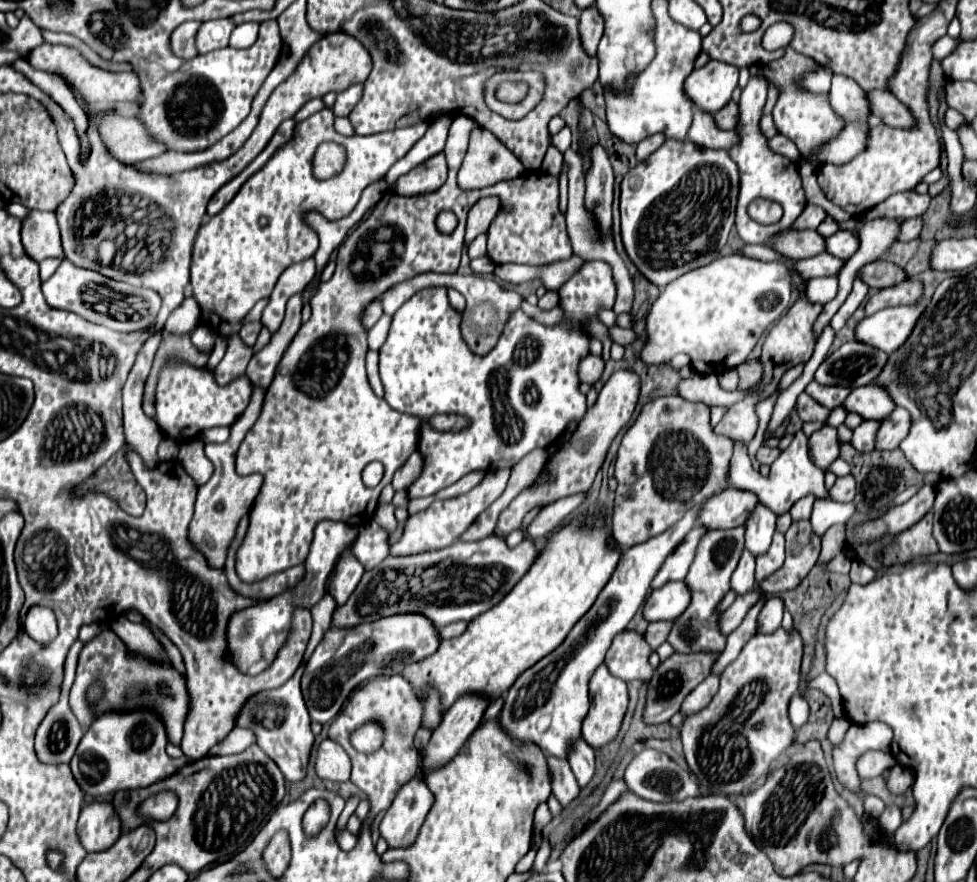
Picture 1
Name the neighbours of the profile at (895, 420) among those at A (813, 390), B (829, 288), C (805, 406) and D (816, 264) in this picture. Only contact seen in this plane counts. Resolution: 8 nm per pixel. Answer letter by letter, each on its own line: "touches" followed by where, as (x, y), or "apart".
A: apart
B: apart
C: apart
D: apart

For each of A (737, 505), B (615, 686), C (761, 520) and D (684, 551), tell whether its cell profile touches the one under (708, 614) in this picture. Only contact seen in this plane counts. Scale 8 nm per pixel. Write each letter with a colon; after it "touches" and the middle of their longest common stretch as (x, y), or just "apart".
A: touches (725, 528)
B: apart
C: touches (744, 536)
D: touches (694, 556)

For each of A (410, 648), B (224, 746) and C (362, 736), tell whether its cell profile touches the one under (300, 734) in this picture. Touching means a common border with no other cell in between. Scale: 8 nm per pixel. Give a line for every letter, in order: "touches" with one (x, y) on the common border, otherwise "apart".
A: touches (302, 694)
B: touches (250, 729)
C: apart

